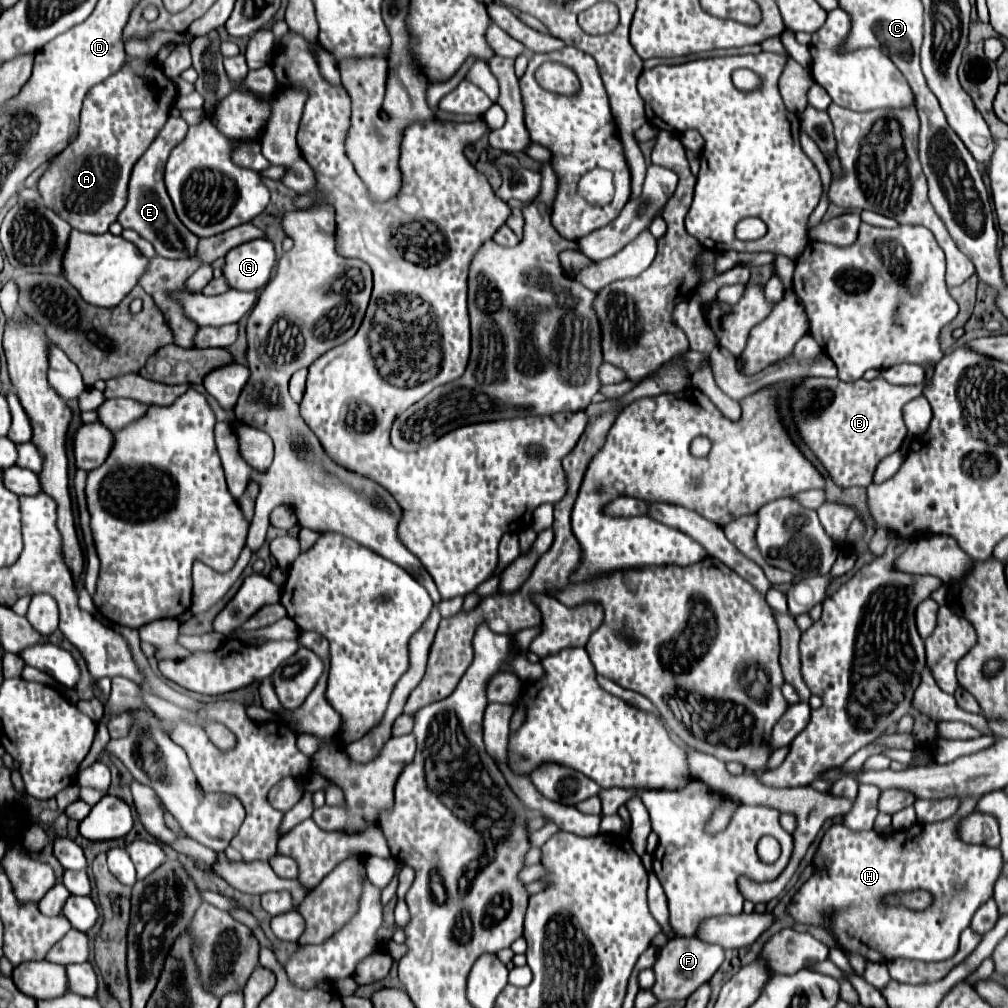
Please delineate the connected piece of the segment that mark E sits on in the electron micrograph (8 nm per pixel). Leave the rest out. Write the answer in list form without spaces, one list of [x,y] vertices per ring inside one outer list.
[[[176,117],[168,119],[168,123],[164,125],[156,141],[148,147],[148,151],[134,165],[132,175],[130,175],[130,185],[128,185],[128,203],[118,217],[124,229],[134,229],[140,237],[144,237],[146,241],[154,245],[160,257],[166,257],[166,259],[184,259],[186,255],[194,255],[196,245],[198,245],[198,237],[190,233],[182,225],[182,221],[176,217],[172,201],[164,187],[164,165],[168,161],[170,151],[186,137],[186,131],[188,131],[188,125],[184,119],[176,119]]]

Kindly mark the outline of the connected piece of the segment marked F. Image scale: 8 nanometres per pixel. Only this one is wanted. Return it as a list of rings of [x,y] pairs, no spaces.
[[[676,937],[670,939],[658,953],[656,963],[652,967],[656,981],[652,985],[652,993],[658,1001],[680,1001],[688,999],[702,983],[710,981],[710,977],[716,973],[716,969],[724,961],[724,949],[718,945],[710,945],[704,941],[698,941],[694,937]]]

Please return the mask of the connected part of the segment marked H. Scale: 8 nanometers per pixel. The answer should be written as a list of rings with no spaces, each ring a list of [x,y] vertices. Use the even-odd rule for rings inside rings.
[[[964,799],[958,813],[942,823],[916,823],[906,831],[896,831],[888,837],[876,831],[850,831],[844,825],[832,825],[818,845],[814,855],[816,865],[822,869],[812,875],[794,895],[788,911],[798,923],[812,923],[828,927],[842,949],[862,953],[868,961],[888,963],[892,959],[920,959],[920,961],[944,961],[958,951],[958,937],[970,925],[974,911],[992,897],[992,887],[1002,871],[1002,853],[986,845],[966,845],[956,835],[956,825],[964,815],[970,815],[976,807],[976,799]],[[926,889],[934,895],[934,903],[926,911],[910,911],[904,907],[886,907],[880,901],[888,893]],[[830,911],[830,921],[824,921],[822,913]]]

